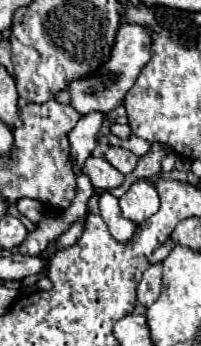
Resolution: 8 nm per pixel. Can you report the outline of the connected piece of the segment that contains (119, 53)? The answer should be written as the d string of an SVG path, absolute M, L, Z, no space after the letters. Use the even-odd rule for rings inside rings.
M122 24L118 28L110 60L98 68L96 76L90 74L90 78L78 78L78 82L70 82L68 86L70 106L82 116L92 112L102 114L114 112L124 102L124 96L128 94L128 90L136 82L138 74L148 64L148 60L150 60L150 30L136 24Z

